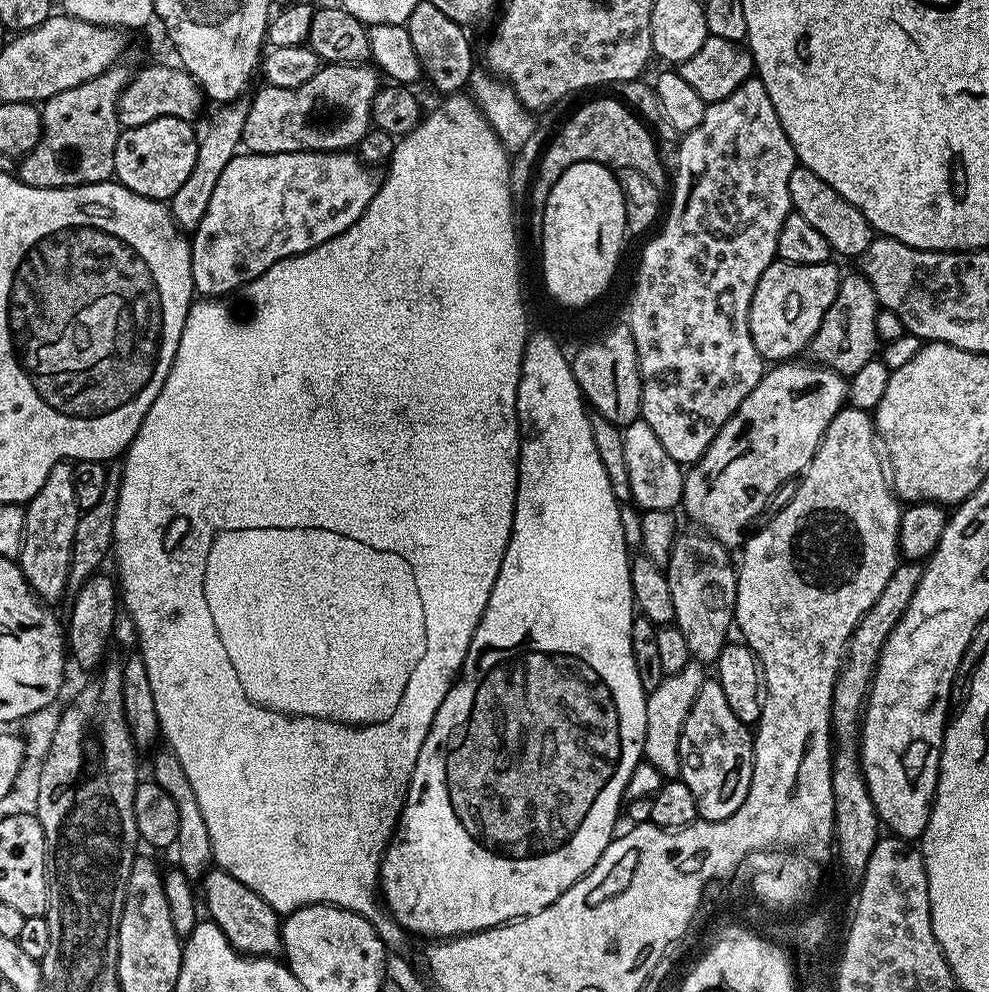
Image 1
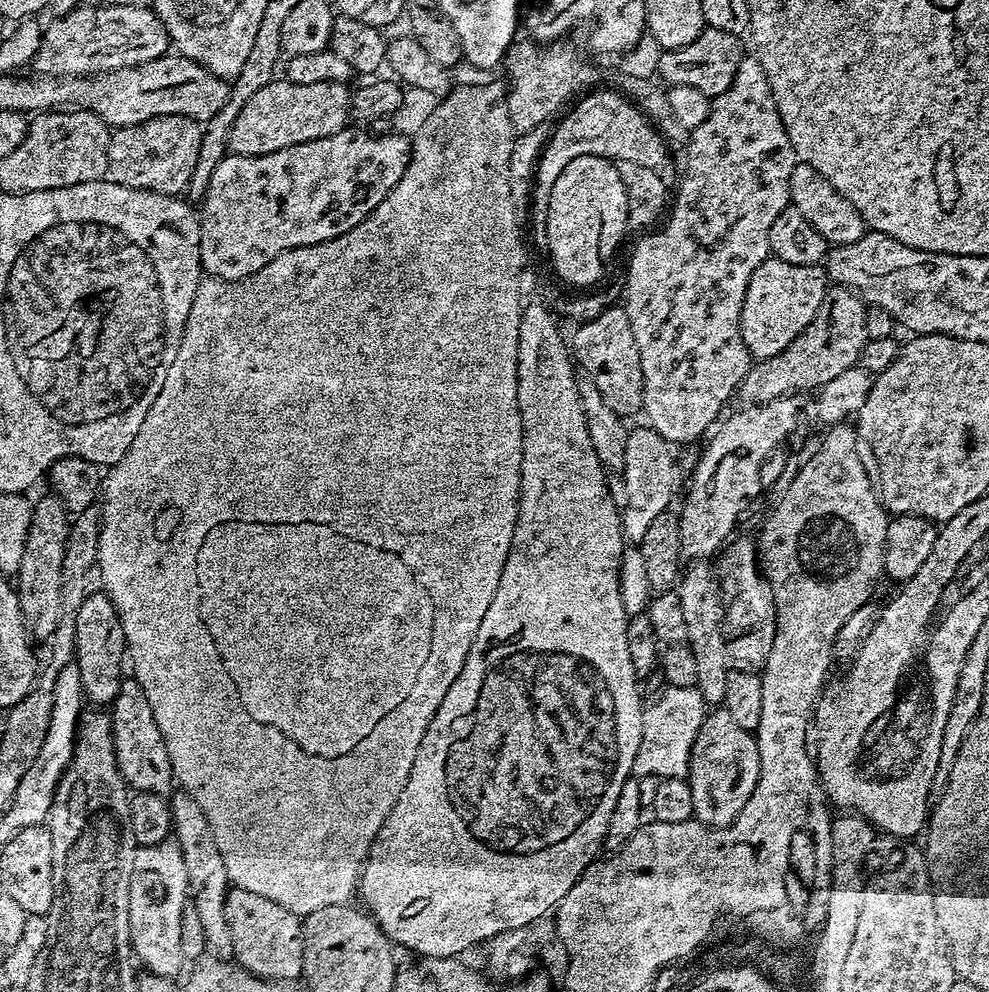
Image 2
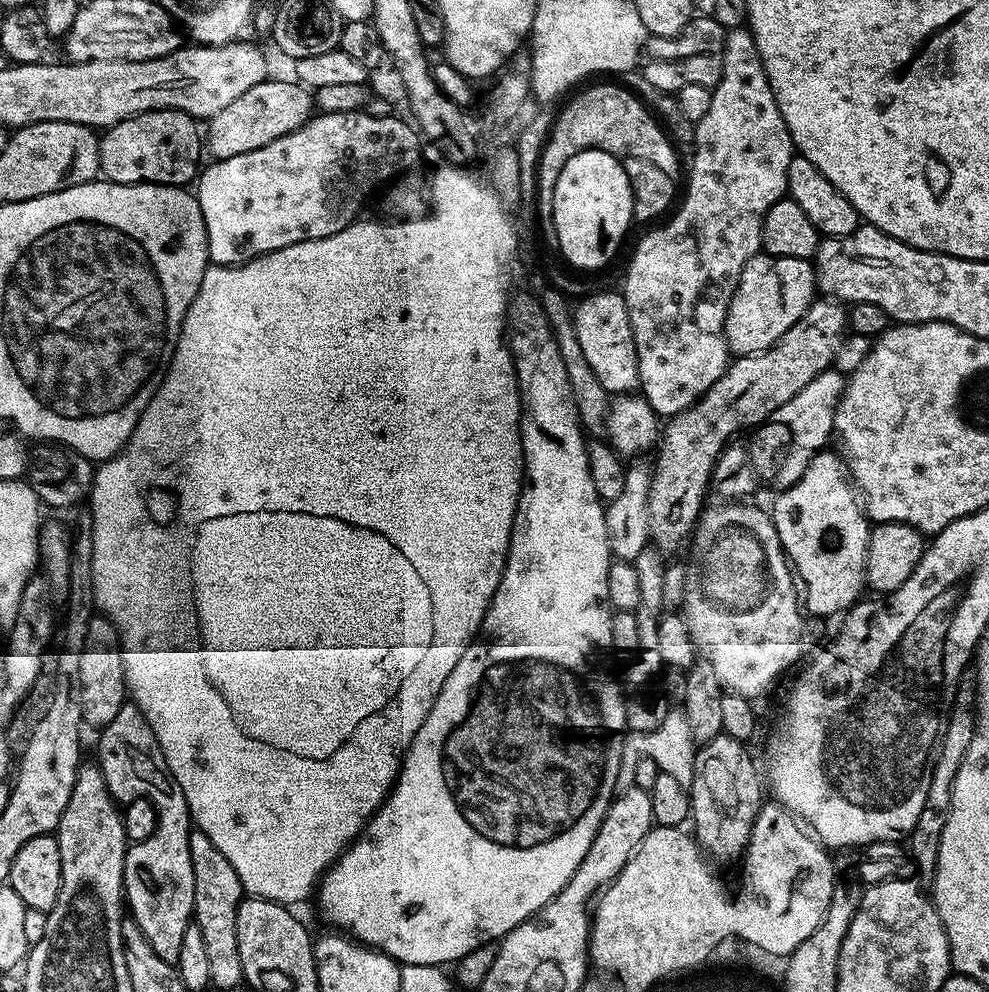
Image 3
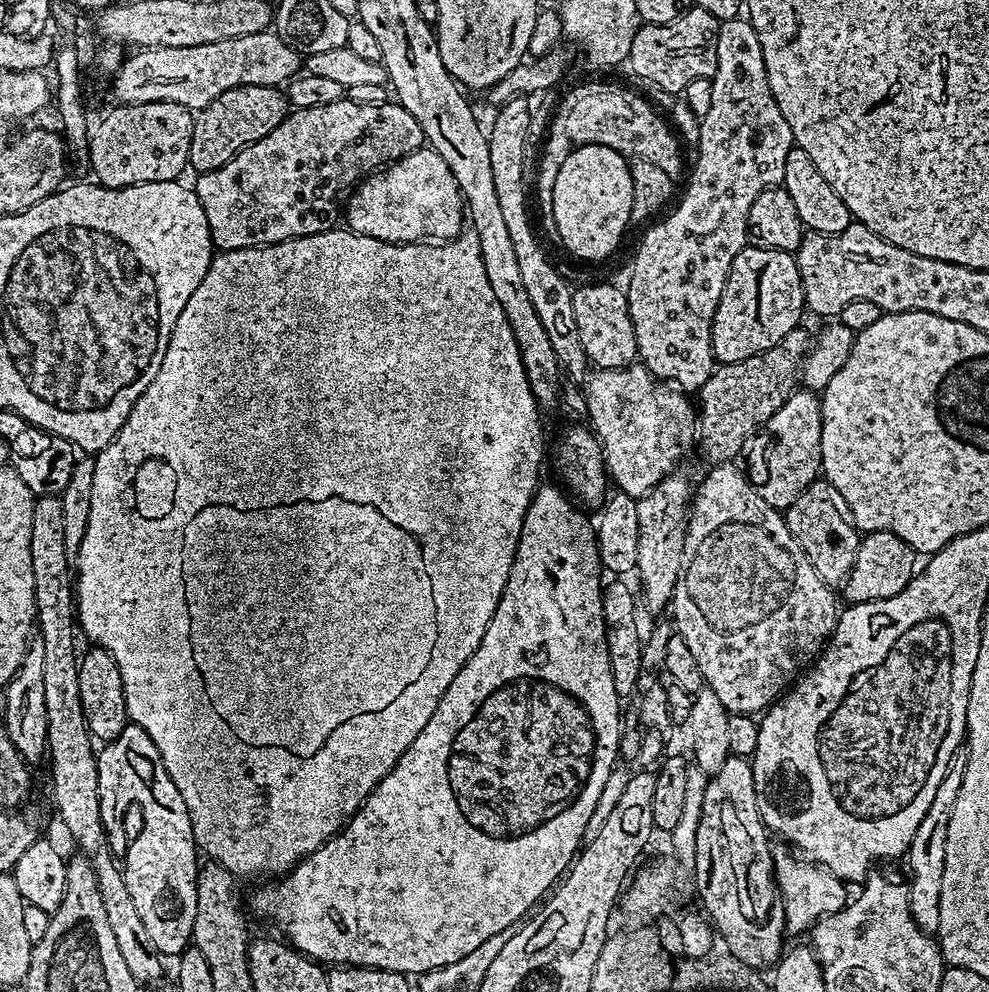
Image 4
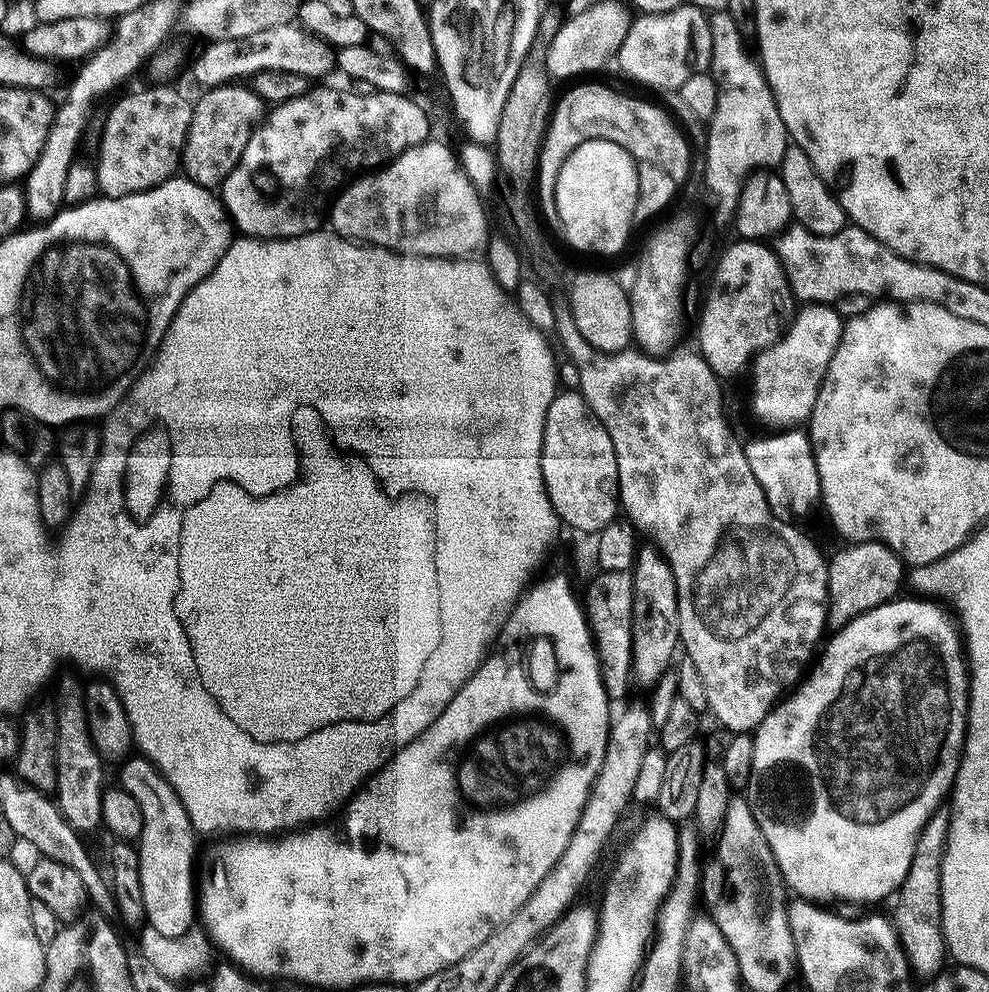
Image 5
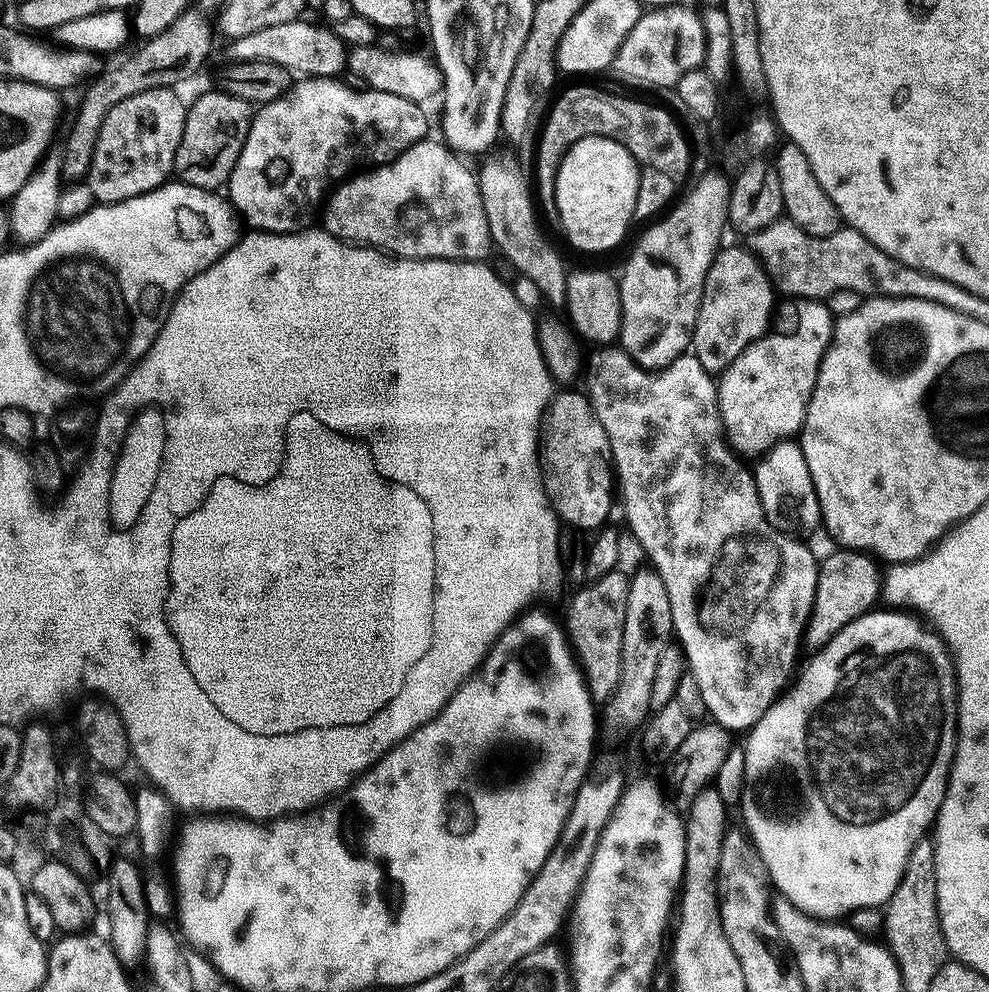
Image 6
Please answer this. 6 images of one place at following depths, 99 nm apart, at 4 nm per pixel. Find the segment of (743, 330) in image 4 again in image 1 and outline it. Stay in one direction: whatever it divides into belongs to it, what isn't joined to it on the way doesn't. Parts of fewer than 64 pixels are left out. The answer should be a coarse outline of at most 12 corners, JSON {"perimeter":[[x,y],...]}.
{"perimeter":[[777,258],[748,325],[765,361],[811,345],[840,289],[834,264]]}

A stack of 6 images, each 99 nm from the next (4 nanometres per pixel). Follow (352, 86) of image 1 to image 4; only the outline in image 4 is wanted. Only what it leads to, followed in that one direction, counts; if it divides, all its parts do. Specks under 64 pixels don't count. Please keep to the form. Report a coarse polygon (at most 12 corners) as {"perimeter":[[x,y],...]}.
{"perimeter":[[243,84],[195,113],[188,163],[213,172],[287,118],[276,86]]}

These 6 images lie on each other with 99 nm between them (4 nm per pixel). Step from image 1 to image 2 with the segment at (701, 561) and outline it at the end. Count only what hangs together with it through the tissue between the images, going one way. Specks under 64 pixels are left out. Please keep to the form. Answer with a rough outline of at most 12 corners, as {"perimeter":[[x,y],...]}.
{"perimeter":[[711,563],[678,581],[686,641],[705,705],[723,705],[730,671]]}

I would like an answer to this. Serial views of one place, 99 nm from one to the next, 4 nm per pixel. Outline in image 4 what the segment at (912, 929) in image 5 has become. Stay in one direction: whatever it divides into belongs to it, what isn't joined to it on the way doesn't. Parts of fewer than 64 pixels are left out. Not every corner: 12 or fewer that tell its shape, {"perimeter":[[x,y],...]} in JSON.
{"perimeter":[[967,747],[950,766],[906,853],[910,914],[940,931],[946,834]]}

